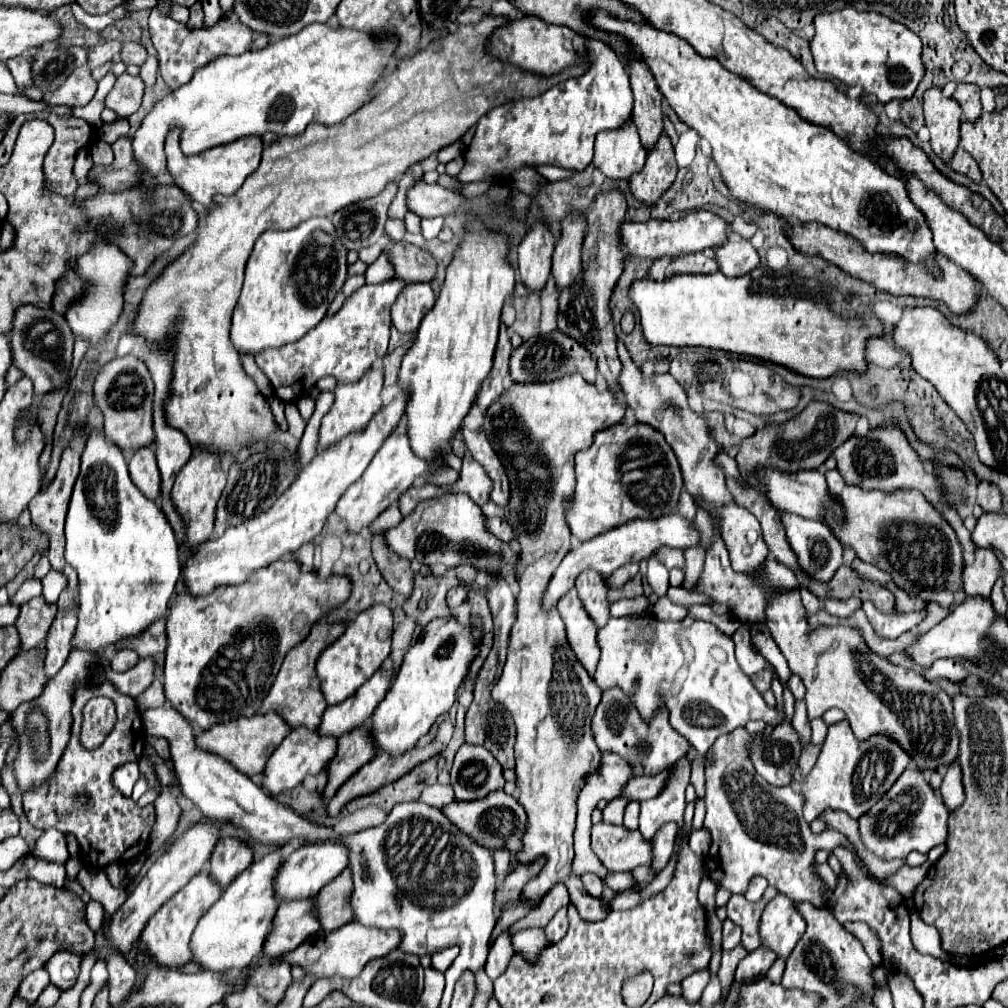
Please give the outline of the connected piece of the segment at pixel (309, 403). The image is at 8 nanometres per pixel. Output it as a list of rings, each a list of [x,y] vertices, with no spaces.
[[[305,396],[305,398],[299,398],[297,400],[297,408],[303,416],[303,420],[309,420],[311,414],[313,414],[313,408],[315,408],[315,400],[311,396]]]

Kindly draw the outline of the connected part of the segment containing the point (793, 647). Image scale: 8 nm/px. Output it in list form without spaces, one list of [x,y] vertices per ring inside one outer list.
[[[799,590],[779,592],[769,598],[769,604],[765,608],[765,624],[787,658],[787,664],[793,674],[801,676],[807,694],[807,714],[809,720],[821,718],[829,708],[841,708],[849,720],[849,726],[857,740],[869,740],[871,736],[885,736],[893,742],[897,742],[917,764],[919,770],[937,770],[939,766],[949,766],[959,756],[959,732],[953,722],[953,698],[933,682],[925,680],[921,672],[893,666],[887,658],[881,658],[873,654],[861,634],[855,628],[847,626],[821,626],[815,632],[809,632],[805,608],[799,598]]]

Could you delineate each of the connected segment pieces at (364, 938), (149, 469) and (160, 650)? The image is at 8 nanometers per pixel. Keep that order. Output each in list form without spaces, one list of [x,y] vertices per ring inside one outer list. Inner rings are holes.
[[[351,922],[351,924],[341,926],[335,932],[325,932],[323,936],[311,938],[309,942],[301,944],[301,948],[287,952],[285,960],[289,960],[289,964],[301,966],[305,972],[317,972],[317,978],[331,978],[339,974],[345,980],[351,980],[365,968],[367,962],[387,956],[399,944],[401,944],[401,932],[397,930],[385,932],[379,928],[365,928],[359,922]]]
[[[145,446],[135,450],[135,454],[129,458],[129,474],[133,484],[149,498],[155,500],[161,492],[161,476],[157,472],[155,452]]]
[[[155,622],[151,624],[141,636],[135,636],[133,640],[125,640],[121,648],[135,648],[139,658],[159,658],[165,654],[167,648],[167,634],[165,634],[165,624]]]

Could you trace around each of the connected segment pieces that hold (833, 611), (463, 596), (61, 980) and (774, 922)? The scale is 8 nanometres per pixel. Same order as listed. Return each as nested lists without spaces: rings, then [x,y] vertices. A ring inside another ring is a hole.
[[[825,598],[823,604],[825,604],[823,608],[831,616],[837,616],[837,618],[847,618],[849,614],[853,614],[855,610],[861,608],[861,600],[857,600],[857,598],[849,598],[849,600],[829,600],[829,598]]]
[[[455,586],[447,592],[447,606],[449,608],[455,608],[459,604],[463,604],[467,600],[467,590],[463,586]]]
[[[57,952],[45,966],[45,970],[49,972],[51,986],[59,988],[61,992],[73,988],[79,976],[79,966],[81,966],[81,956],[71,952]]]
[[[777,894],[763,910],[761,916],[761,940],[763,946],[777,952],[777,956],[787,958],[789,952],[795,948],[797,940],[805,932],[805,920],[795,910],[795,902],[785,896]]]

